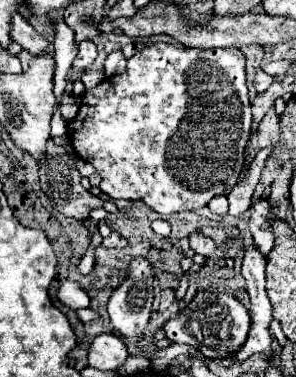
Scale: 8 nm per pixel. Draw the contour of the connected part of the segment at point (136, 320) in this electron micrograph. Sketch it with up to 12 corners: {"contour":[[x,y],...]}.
{"contour":[[138,257],[112,293],[116,333],[140,347],[152,313],[152,265]]}

